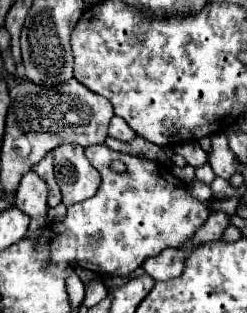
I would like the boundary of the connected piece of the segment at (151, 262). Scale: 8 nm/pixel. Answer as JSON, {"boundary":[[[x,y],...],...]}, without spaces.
{"boundary":[[[187,245],[181,251],[179,249],[165,249],[165,251],[161,251],[161,255],[145,259],[143,271],[147,275],[151,275],[155,281],[173,279],[183,271],[183,259],[191,249],[193,249],[193,245]]]}

